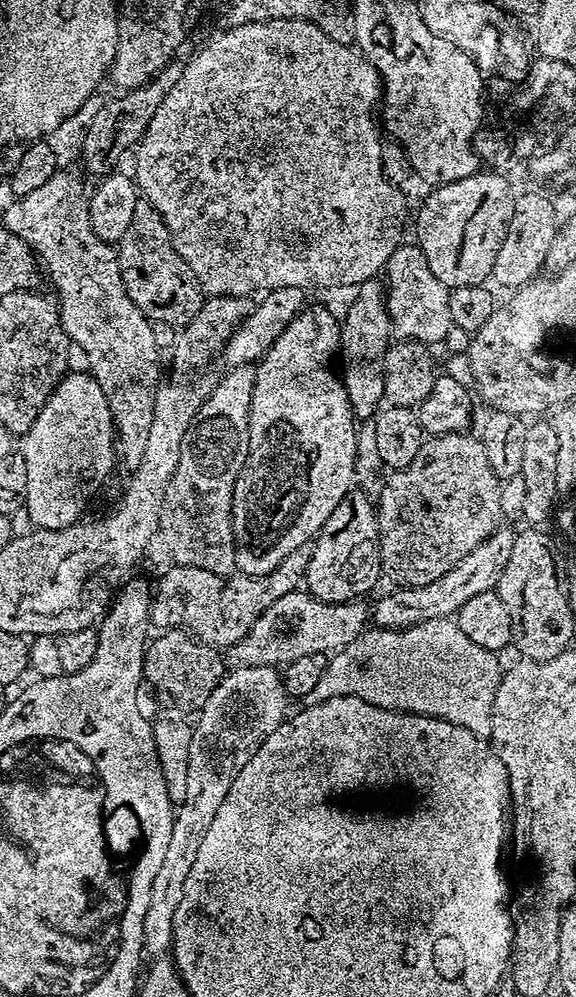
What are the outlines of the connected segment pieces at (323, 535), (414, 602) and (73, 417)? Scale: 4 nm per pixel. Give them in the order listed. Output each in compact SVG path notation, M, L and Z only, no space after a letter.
M359 490L349 492L338 506L334 506L334 514L326 518L314 543L314 554L308 567L307 591L331 604L367 597L380 572L382 576L380 521L373 497L371 500Z
M501 526L496 532L466 556L454 570L442 574L438 582L430 582L426 586L397 587L397 592L381 598L374 606L374 624L377 628L409 628L422 622L430 622L438 618L452 618L470 602L477 594L486 594L499 589L502 570L506 570L506 562L510 562L510 554L514 551L516 532Z
M69 371L58 382L58 386L50 394L50 398L42 406L42 410L38 414L38 418L34 418L34 422L30 426L28 432L23 433L24 448L22 447L22 455L26 462L26 498L24 499L24 508L28 516L33 520L36 528L49 528L50 530L58 530L65 528L71 524L77 523L81 519L80 516L88 508L88 503L95 498L100 492L100 487L107 482L112 476L112 467L115 466L116 460L118 464L118 437L116 435L116 425L112 422L112 411L108 405L106 394L102 394L102 386L98 386L96 377L88 372Z

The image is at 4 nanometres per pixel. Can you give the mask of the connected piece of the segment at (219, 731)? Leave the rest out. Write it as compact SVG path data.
M270 666L233 667L214 686L214 694L206 698L206 706L198 709L190 738L190 766L186 770L186 798L175 809L170 830L170 847L162 854L162 867L150 886L150 906L143 919L143 950L150 958L165 955L172 944L174 910L186 894L186 878L198 858L198 846L206 838L206 830L214 823L214 814L222 806L234 778L242 774L242 766L254 758L260 744L289 715L290 697L283 675Z

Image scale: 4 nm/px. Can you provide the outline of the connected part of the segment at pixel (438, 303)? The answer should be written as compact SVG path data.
M401 243L386 265L386 299L393 333L400 340L421 340L429 346L447 341L452 326L450 290L430 270L426 254L415 243Z

